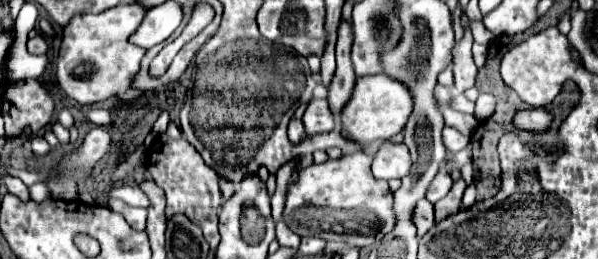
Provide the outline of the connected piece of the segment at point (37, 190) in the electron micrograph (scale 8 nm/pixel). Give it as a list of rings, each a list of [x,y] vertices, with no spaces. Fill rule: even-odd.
[[[36,183],[29,187],[30,200],[41,202],[49,197],[49,189],[44,183]]]

